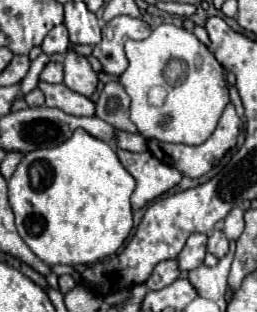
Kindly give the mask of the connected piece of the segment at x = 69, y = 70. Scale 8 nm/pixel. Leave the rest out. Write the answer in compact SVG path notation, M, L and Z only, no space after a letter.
M71 47L67 49L65 53L65 61L63 61L63 67L65 67L65 85L85 97L89 97L95 87L97 87L97 73L91 69L87 57L75 53Z

